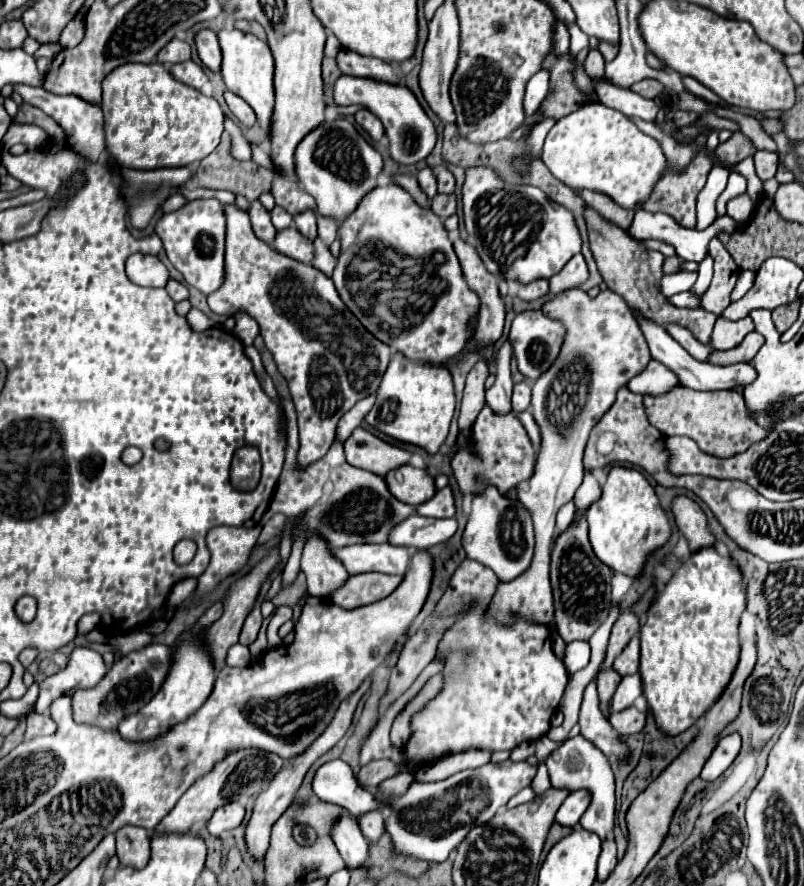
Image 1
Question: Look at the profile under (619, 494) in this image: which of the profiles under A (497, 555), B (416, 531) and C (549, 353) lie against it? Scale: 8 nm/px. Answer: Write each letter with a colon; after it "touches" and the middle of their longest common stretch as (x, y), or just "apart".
A: apart
B: apart
C: apart

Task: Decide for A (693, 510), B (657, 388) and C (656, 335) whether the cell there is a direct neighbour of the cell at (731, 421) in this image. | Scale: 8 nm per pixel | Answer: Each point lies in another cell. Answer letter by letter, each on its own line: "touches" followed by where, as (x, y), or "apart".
A: apart
B: touches (660, 393)
C: touches (704, 390)

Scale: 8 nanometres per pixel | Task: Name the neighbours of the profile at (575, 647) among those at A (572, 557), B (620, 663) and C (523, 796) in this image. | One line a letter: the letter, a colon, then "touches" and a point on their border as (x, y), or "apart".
A: touches (578, 639)
B: apart
C: apart

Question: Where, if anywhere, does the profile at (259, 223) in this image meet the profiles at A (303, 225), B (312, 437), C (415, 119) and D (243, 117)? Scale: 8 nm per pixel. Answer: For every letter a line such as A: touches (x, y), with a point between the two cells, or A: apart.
A: apart
B: touches (255, 232)
C: apart
D: apart

